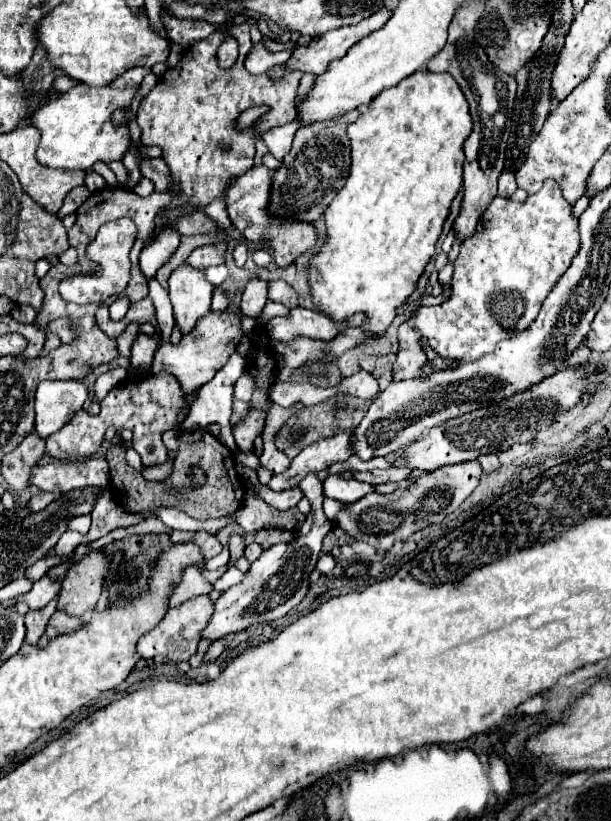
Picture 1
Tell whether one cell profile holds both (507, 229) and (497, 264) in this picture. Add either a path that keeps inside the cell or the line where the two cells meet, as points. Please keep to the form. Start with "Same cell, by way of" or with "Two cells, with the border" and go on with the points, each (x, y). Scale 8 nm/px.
Same cell, by way of (498, 263)

